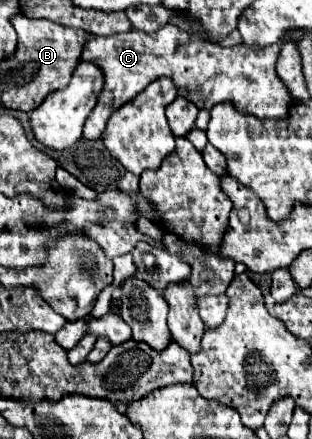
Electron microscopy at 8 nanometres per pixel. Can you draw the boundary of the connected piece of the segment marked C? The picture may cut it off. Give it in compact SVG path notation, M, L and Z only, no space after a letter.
M171 23L159 27L155 33L129 31L109 37L91 35L83 43L81 61L95 63L103 71L105 85L97 95L95 109L85 121L83 137L101 139L111 113L131 101L157 77L171 77L179 87L179 95L189 97L201 109L209 111L217 103L231 101L243 113L253 113L261 119L283 119L289 115L291 97L275 71L279 51L279 43L265 47L223 47L221 43L207 43L197 37L189 37Z

